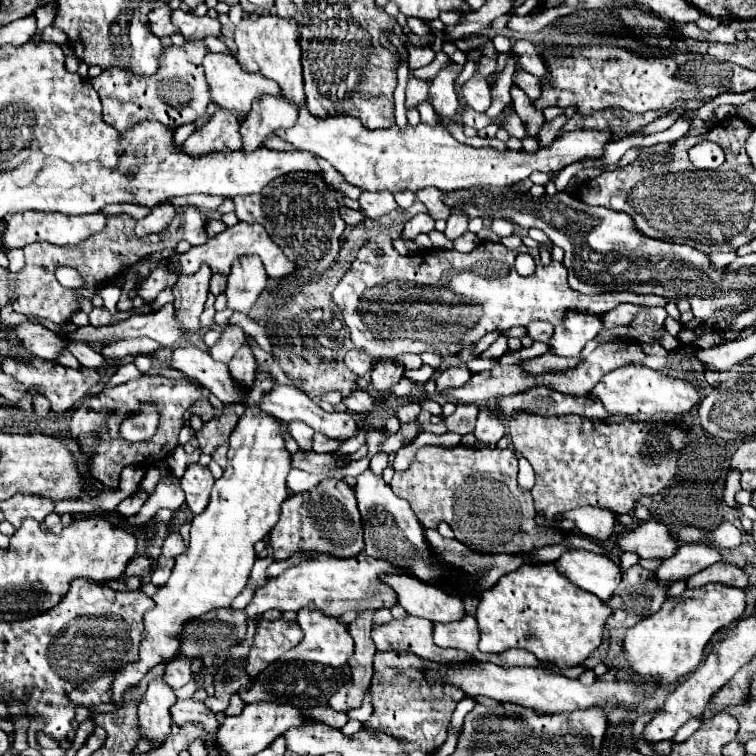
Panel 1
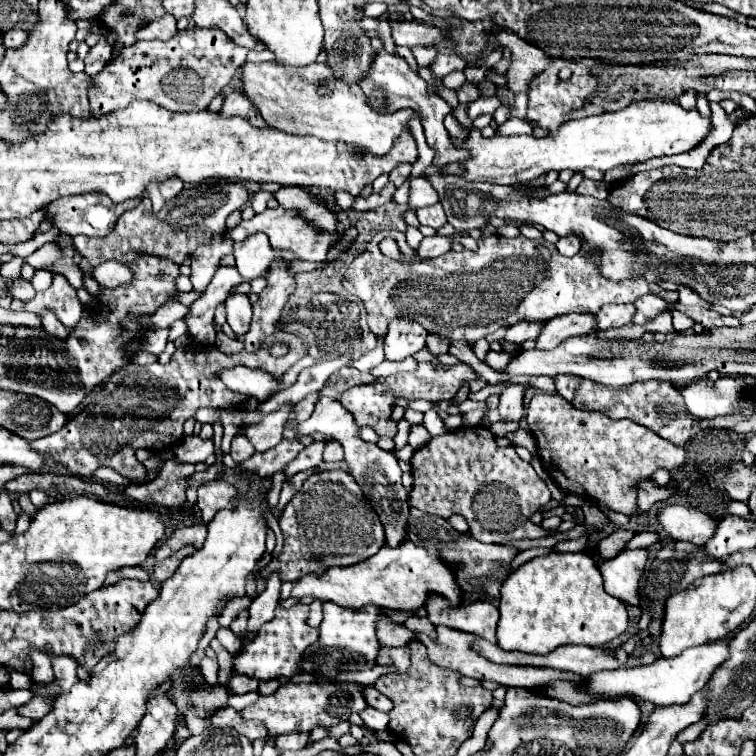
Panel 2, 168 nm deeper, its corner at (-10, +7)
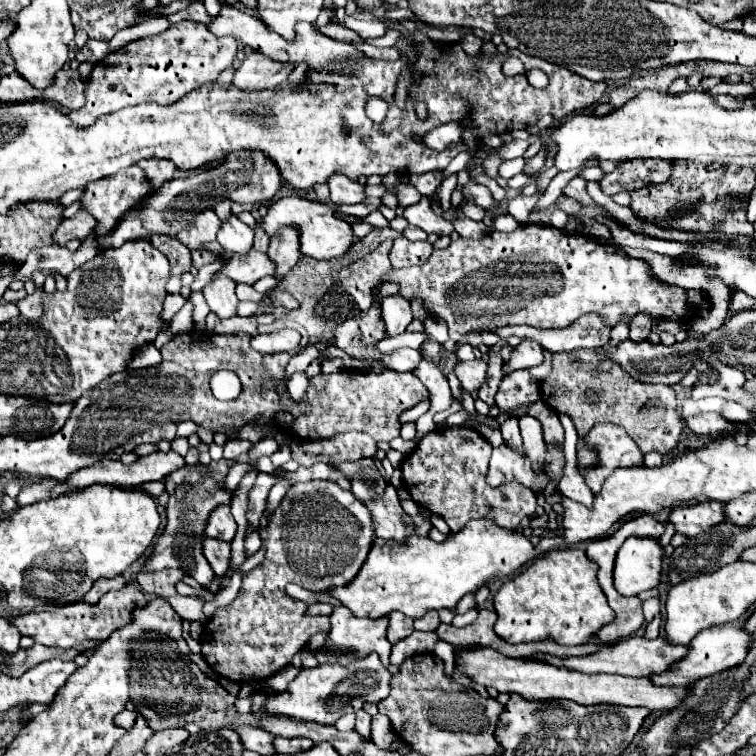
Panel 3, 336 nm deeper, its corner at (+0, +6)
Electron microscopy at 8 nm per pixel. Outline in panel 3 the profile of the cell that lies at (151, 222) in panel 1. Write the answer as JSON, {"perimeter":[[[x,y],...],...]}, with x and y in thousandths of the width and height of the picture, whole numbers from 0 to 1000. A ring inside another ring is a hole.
{"perimeter":[[[198,210],[198,213],[188,213],[183,216],[183,221],[190,226],[198,247],[212,247],[214,242],[230,237],[230,216],[220,213],[220,210]]]}

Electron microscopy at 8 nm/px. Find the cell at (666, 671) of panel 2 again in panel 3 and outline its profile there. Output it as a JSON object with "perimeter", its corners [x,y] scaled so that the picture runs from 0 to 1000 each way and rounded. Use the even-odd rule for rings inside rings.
{"perimeter":[[[955,827],[955,829],[937,829],[934,835],[926,835],[910,853],[910,864],[907,869],[902,869],[899,874],[894,874],[884,888],[878,890],[865,890],[857,898],[868,906],[868,909],[913,909],[915,903],[921,903],[929,896],[944,893],[950,888],[958,888],[963,882],[971,882],[976,877],[984,874],[987,861],[992,853],[992,843],[987,840],[987,835],[976,827]]]}

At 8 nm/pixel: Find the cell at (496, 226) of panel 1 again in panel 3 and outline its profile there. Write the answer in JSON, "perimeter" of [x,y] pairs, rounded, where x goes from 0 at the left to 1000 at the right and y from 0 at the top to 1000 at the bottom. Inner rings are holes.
{"perimeter":[[[608,269],[608,274],[611,274],[614,284],[616,284],[619,290],[624,290],[624,292],[638,292],[638,290],[643,287],[643,279],[640,279],[638,274],[627,271],[627,269]]]}

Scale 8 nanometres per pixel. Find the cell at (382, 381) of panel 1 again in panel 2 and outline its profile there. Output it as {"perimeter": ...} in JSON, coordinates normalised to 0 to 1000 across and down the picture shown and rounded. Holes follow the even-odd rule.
{"perimeter":[[[521,421],[513,431],[513,442],[508,447],[511,476],[534,476],[561,460],[563,455],[563,434],[548,423]]]}

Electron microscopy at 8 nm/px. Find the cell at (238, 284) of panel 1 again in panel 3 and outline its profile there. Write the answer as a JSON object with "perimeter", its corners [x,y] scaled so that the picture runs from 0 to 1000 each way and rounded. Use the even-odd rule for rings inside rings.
{"perimeter":[[[304,284],[304,290],[294,295],[294,303],[288,308],[288,321],[304,337],[307,335],[325,337],[336,321],[336,303],[323,298],[312,284]]]}

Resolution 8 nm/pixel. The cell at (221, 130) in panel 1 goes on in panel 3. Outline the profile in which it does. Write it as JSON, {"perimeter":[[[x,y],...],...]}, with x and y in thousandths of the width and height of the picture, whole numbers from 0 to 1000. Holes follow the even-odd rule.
{"perimeter":[[[331,70],[310,94],[307,112],[325,123],[362,118],[381,102],[381,97],[386,97],[389,89],[389,83],[368,83],[344,70]]]}

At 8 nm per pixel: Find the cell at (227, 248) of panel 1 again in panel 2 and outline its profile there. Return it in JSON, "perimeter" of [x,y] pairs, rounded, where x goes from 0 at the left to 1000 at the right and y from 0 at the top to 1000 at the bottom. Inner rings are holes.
{"perimeter":[[[354,275],[347,283],[339,283],[333,291],[320,291],[310,304],[302,304],[299,310],[310,320],[317,320],[325,312],[339,310],[339,307],[354,310],[362,331],[384,331],[384,333],[394,336],[399,344],[415,344],[415,347],[429,347],[434,331],[455,315],[455,307],[450,307],[450,304],[444,304],[444,307],[423,304],[423,302],[413,299],[413,294],[407,288],[402,288],[394,278],[376,278],[376,275],[365,275],[365,278]]]}

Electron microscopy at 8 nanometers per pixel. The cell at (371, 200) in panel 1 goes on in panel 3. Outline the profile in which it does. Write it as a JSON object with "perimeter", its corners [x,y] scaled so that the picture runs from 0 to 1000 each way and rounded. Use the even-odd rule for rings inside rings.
{"perimeter":[[[439,231],[434,239],[434,247],[439,255],[442,271],[463,271],[463,269],[476,269],[484,263],[481,245],[460,237],[458,231]]]}

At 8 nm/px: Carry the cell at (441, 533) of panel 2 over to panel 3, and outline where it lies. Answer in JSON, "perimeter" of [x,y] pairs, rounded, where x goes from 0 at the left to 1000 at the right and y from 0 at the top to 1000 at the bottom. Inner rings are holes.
{"perimeter":[[[513,642],[508,655],[511,657],[484,663],[497,694],[497,708],[503,713],[534,713],[553,708],[550,694],[542,692],[542,681],[534,679],[524,660],[524,644]]]}

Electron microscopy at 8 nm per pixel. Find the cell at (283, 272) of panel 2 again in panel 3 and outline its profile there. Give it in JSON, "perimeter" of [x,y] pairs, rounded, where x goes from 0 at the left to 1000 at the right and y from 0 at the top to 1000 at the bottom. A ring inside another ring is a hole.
{"perimeter":[[[378,300],[370,306],[365,316],[357,319],[354,337],[362,348],[362,369],[376,369],[376,364],[389,353],[389,348],[397,343],[397,324],[394,324],[394,306],[386,300]]]}

